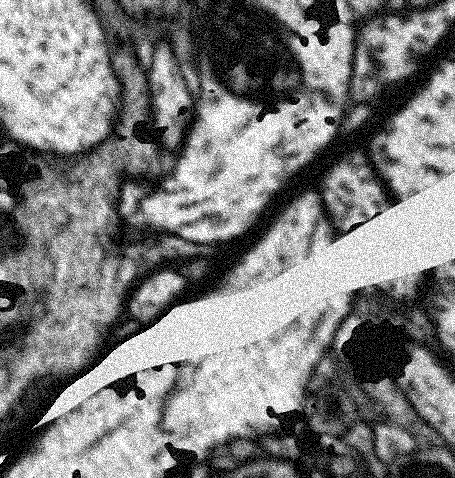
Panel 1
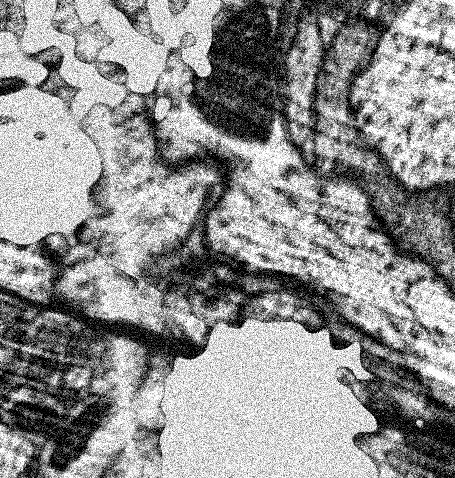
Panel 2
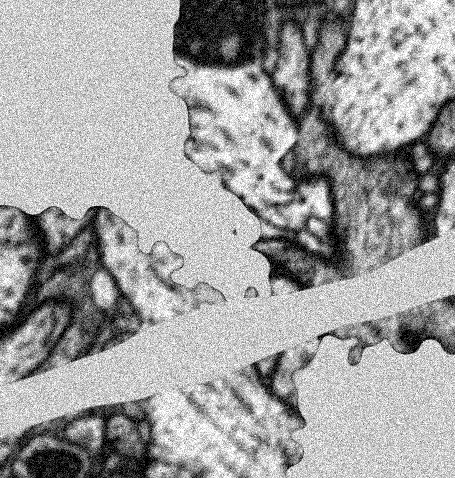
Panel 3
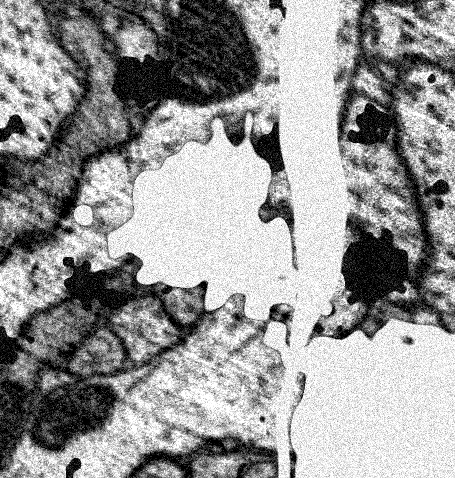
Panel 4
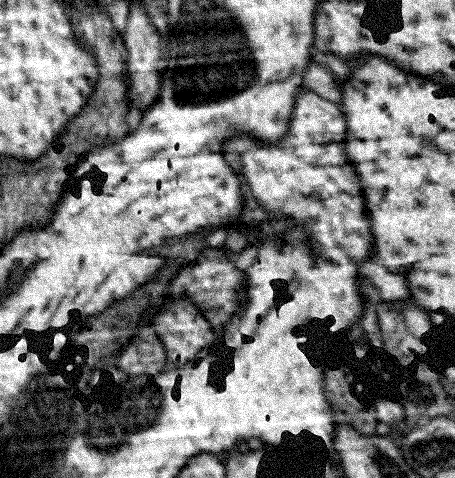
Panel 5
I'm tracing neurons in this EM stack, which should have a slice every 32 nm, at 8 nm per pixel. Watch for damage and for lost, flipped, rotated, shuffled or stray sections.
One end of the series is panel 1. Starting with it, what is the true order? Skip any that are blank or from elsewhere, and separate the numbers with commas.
1, 3, 4, 5, 2

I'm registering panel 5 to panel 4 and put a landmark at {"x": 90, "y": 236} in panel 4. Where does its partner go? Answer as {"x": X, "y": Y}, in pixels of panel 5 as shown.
{"x": 84, "y": 238}

